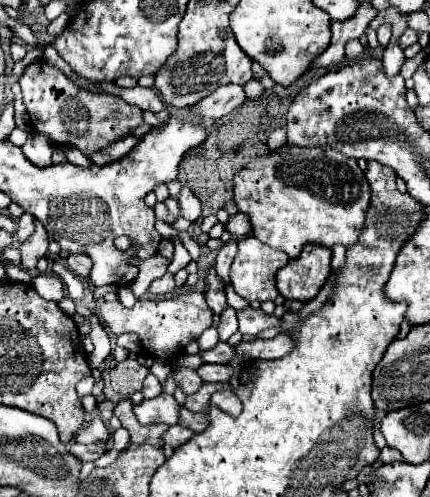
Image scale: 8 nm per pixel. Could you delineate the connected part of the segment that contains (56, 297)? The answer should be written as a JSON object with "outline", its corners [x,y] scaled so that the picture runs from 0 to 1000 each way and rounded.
{"outline":[[[98,549],[98,553],[79,557],[74,573],[93,590],[93,598],[102,598],[102,602],[116,602],[116,606],[135,610],[149,598],[144,565],[130,553],[121,553],[121,549]]]}

